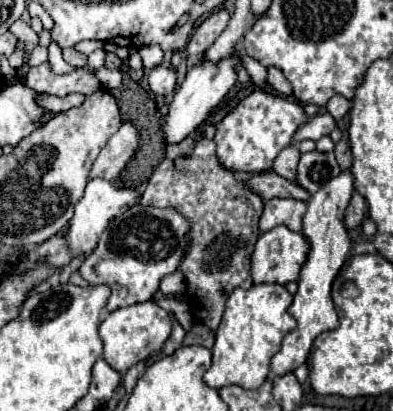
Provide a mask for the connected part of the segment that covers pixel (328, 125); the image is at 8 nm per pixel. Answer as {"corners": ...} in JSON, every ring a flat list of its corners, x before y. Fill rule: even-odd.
{"corners":[[330,113,316,115,310,119,310,125,302,125,302,129,298,129,298,133,294,135,294,141,304,141,304,139,318,141,324,135,330,135,334,131,334,127,336,127,336,123]]}

